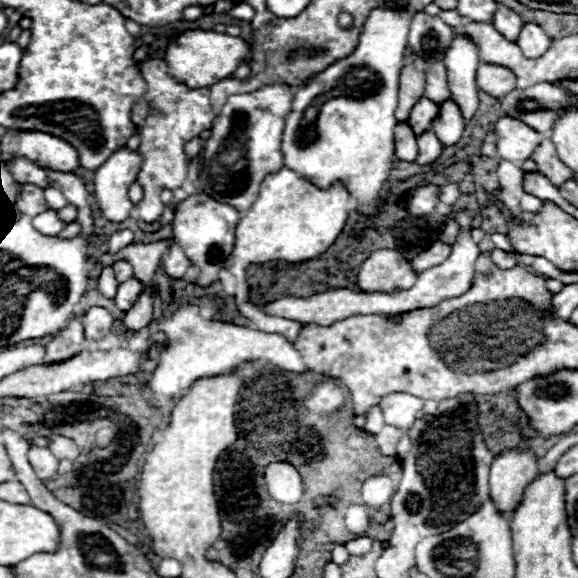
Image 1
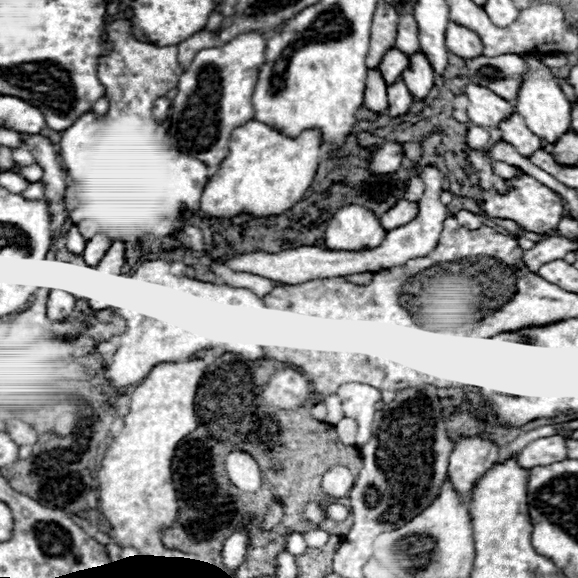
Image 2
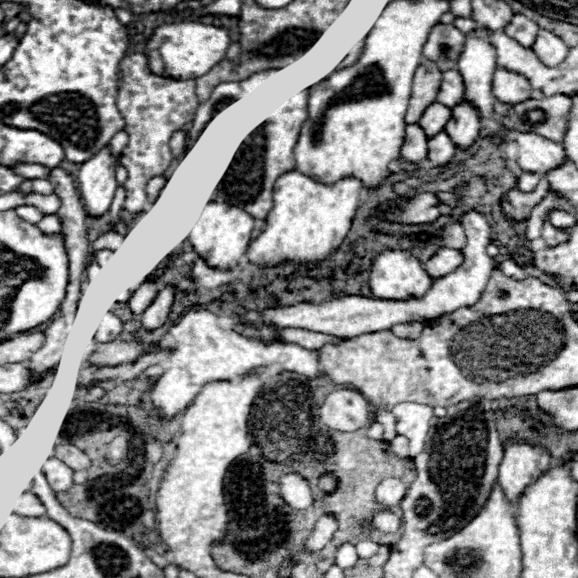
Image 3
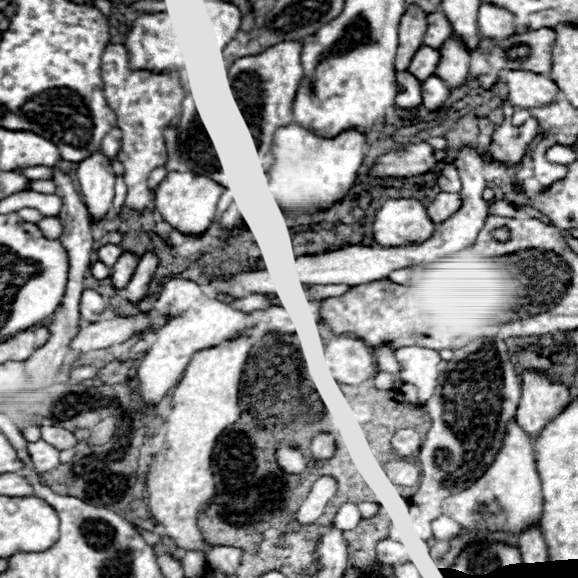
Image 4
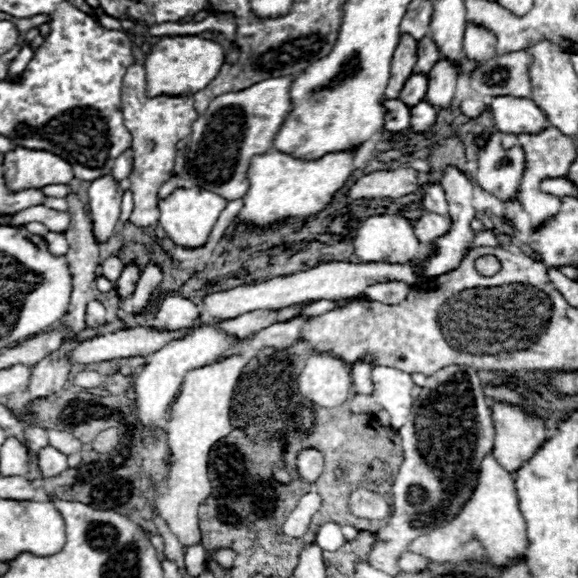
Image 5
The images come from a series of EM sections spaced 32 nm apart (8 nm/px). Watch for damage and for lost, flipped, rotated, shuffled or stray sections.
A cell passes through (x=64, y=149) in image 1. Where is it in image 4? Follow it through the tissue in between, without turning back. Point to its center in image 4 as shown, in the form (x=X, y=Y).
(x=8, y=150)

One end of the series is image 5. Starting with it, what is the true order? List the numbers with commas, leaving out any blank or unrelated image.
5, 4, 3, 2, 1

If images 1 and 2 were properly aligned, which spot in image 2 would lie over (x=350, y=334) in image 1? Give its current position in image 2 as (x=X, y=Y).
(x=317, y=293)

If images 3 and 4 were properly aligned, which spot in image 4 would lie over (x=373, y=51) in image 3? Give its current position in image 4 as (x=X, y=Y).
(x=357, y=3)

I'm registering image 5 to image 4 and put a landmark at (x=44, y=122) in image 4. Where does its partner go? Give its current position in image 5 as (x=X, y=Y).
(x=63, y=141)

